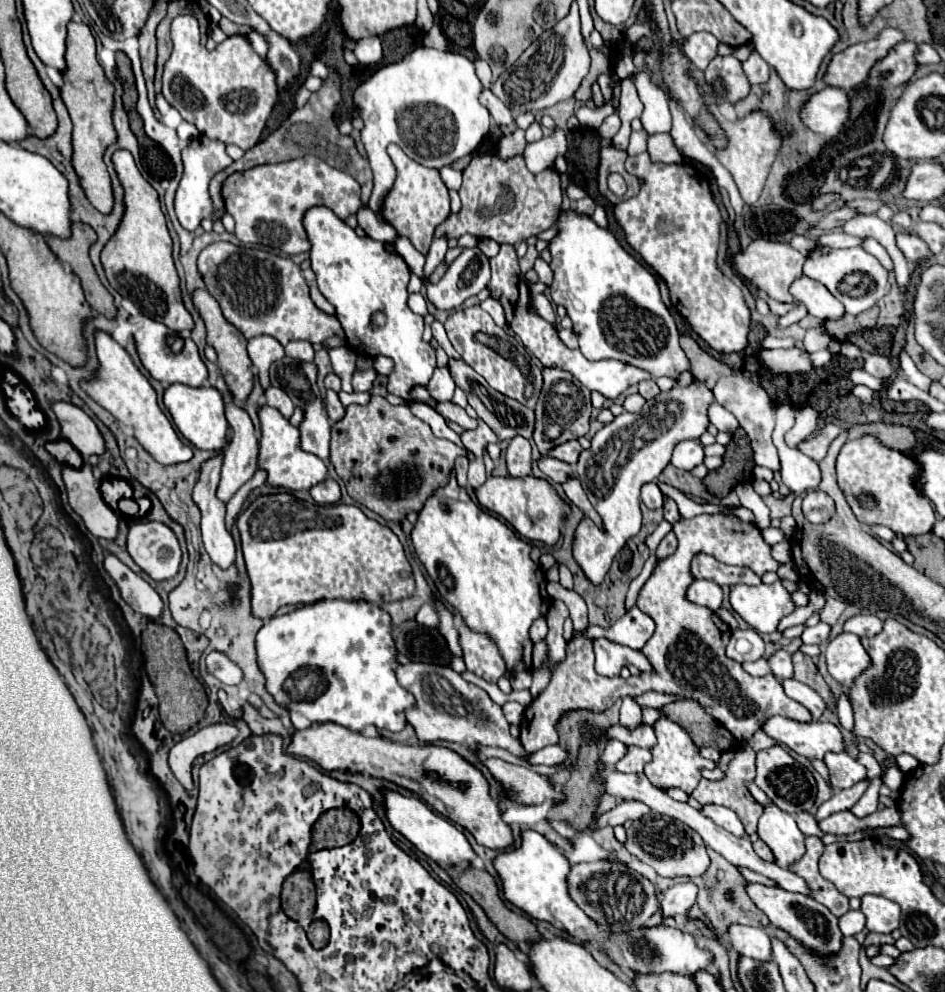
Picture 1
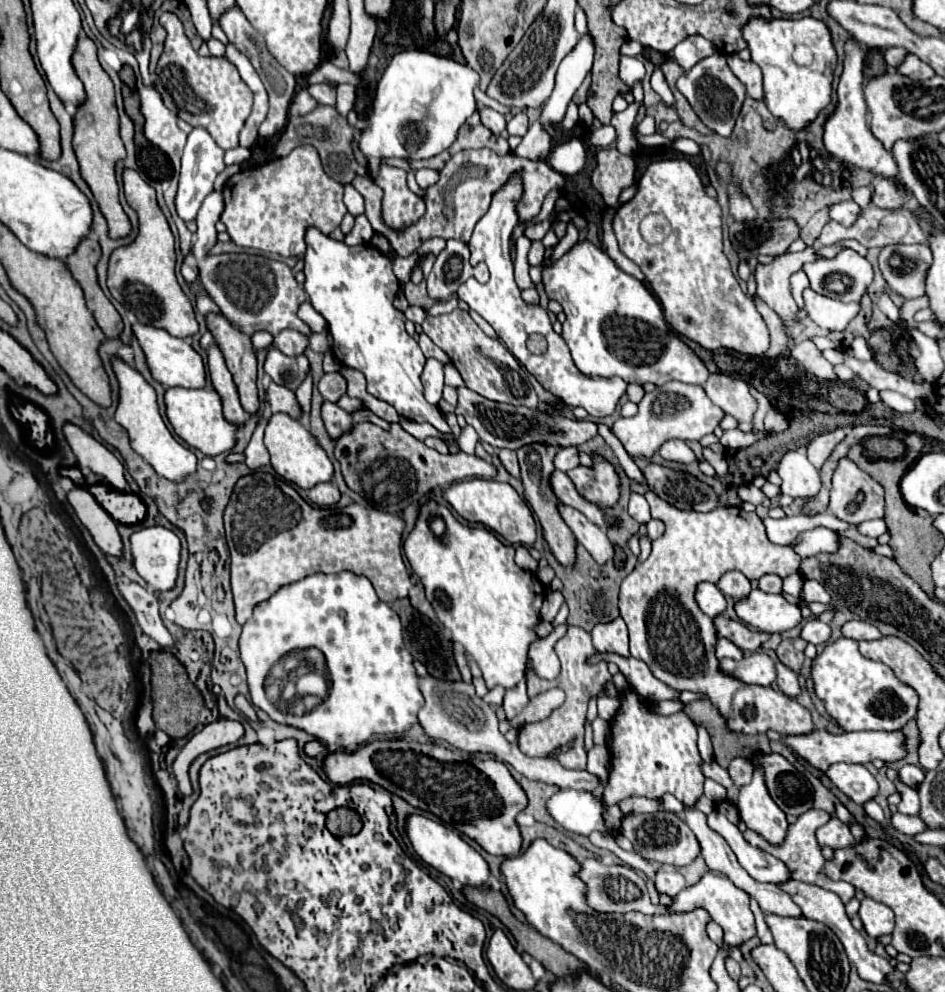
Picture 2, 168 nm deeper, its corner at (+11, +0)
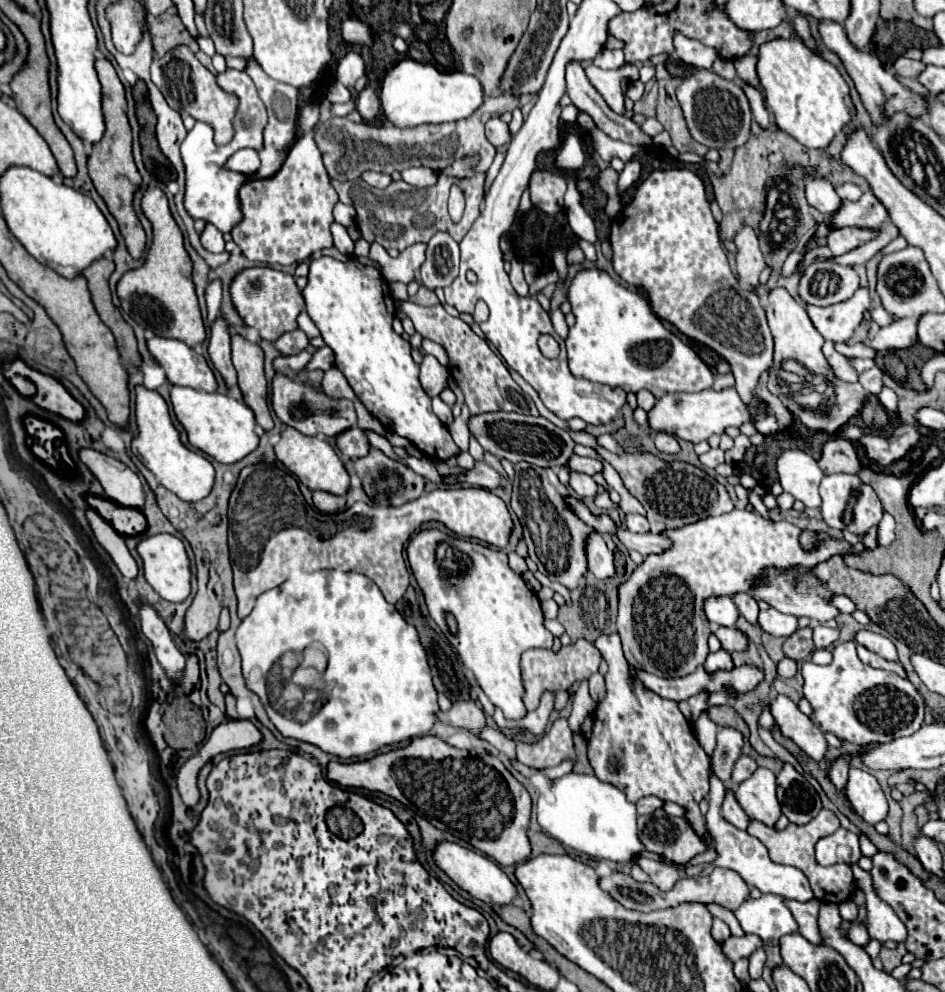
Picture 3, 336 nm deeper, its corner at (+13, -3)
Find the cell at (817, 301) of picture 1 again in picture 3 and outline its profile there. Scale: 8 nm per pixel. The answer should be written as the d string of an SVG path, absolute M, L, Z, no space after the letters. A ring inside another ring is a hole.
M860 288L850 300L816 308L814 304L806 306L806 312L814 324L814 328L830 342L848 342L854 328L862 320L862 312L870 306L868 290Z

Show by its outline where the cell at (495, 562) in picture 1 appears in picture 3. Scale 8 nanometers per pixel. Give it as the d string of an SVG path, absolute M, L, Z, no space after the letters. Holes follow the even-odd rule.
M436 528L418 532L418 536L410 540L406 554L412 574L426 598L430 616L456 648L464 666L474 672L480 688L508 720L524 718L526 708L522 702L524 688L520 680L520 654L530 648L552 648L554 640L554 636L544 628L544 614L538 596L526 586L520 574L512 572L508 556L502 550L458 540ZM440 544L452 548L452 570L438 562L436 548ZM446 614L456 618L456 634L448 630Z

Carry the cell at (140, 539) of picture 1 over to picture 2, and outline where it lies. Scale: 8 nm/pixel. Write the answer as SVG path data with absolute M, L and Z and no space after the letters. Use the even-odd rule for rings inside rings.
M142 527L130 543L140 577L156 591L170 591L178 579L180 539L166 527Z

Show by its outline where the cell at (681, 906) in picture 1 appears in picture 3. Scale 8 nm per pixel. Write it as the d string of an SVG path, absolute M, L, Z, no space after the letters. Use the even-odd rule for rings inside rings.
M638 858L638 866L650 876L652 884L658 886L660 890L668 892L668 888L672 888L672 884L676 884L676 880L680 880L680 874L676 868L656 862L656 860L646 860L646 858Z

